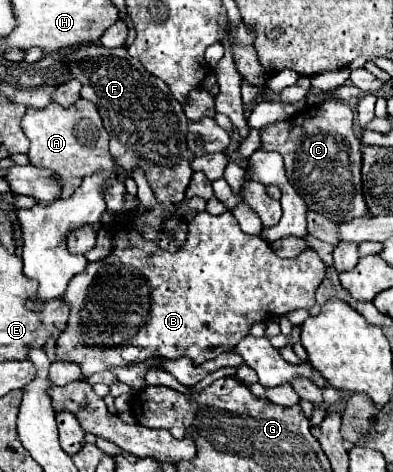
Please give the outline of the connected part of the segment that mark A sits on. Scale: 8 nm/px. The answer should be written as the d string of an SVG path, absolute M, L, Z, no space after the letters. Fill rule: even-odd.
M80 98L74 106L62 108L60 104L50 104L44 110L28 108L22 118L22 130L30 140L28 158L34 166L50 168L62 176L62 198L72 194L86 176L116 168L114 158L108 152L108 132L102 126L102 118L90 100Z

